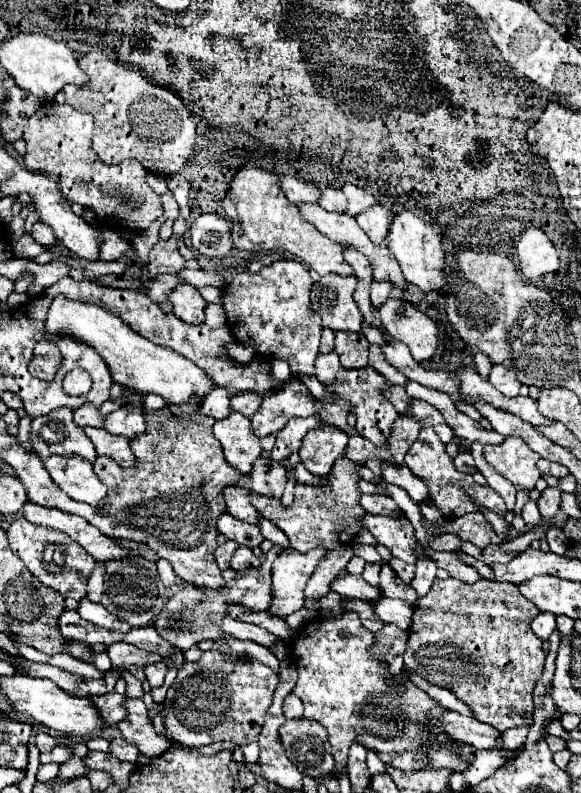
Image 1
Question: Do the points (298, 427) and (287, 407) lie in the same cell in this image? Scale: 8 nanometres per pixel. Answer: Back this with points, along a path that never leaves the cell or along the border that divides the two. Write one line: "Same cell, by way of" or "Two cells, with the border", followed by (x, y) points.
Two cells, with the border (276, 435), (283, 428), (285, 428), (287, 422), (290, 422), (293, 418), (306, 418), (307, 416), (312, 416), (315, 413)

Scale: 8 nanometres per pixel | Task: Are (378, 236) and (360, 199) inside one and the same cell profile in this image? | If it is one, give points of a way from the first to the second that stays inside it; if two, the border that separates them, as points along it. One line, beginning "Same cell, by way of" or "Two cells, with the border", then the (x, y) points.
Two cells, with the border (355, 217), (356, 215), (362, 214), (364, 211), (369, 210), (369, 208), (372, 208), (374, 205), (380, 204)

